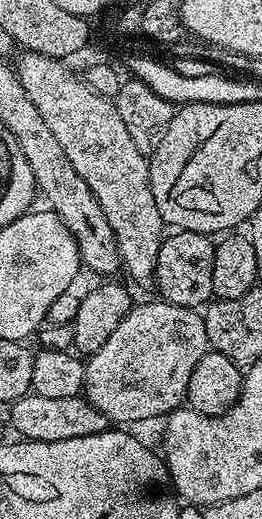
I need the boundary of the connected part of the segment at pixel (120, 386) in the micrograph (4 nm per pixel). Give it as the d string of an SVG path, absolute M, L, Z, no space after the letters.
M165 301L158 303L142 303L131 306L129 313L112 329L112 337L100 345L85 360L86 386L84 398L114 425L130 425L126 423L142 423L145 419L165 417L171 411L183 406L188 389L188 377L192 377L192 369L204 357L210 342L206 336L206 320L195 308L172 305Z

